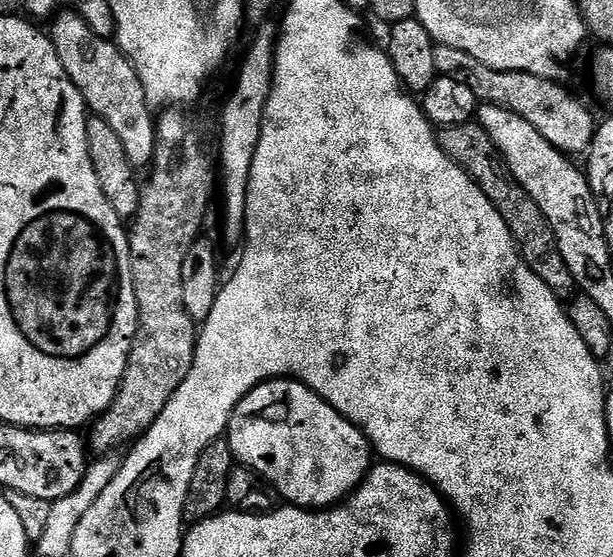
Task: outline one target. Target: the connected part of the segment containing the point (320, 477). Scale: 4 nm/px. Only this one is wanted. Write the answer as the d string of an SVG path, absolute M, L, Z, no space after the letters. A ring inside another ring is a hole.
M275 379L273 381L264 381L257 385L250 394L245 397L241 403L234 408L234 414L230 420L228 430L228 440L230 442L230 450L234 453L235 458L248 469L253 469L259 478L267 477L274 484L274 489L283 498L283 502L296 505L299 509L328 509L331 505L341 505L355 489L361 485L367 473L372 468L372 446L370 440L362 433L357 425L354 425L344 415L340 415L340 411L336 411L332 406L324 400L319 393L313 393L307 385L303 385L301 381L293 379Z

